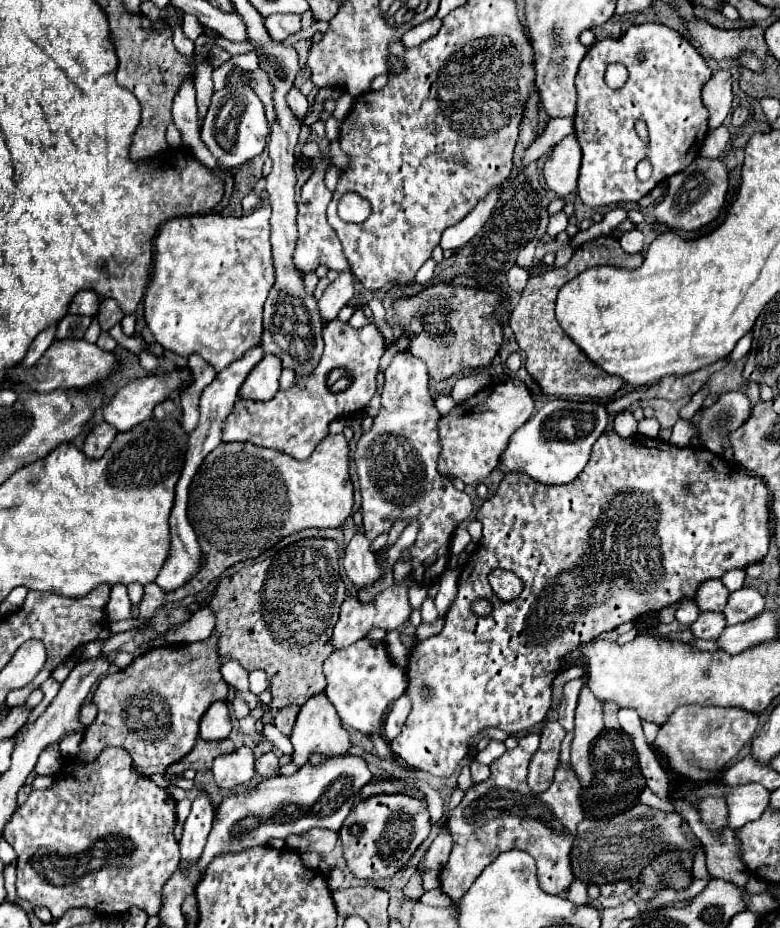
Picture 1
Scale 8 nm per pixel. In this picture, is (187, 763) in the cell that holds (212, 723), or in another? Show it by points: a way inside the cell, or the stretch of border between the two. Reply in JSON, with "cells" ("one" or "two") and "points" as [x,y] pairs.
{"cells":"two","points":[[198,738],[203,739],[203,741],[212,742],[224,741],[225,739],[229,738]]}

